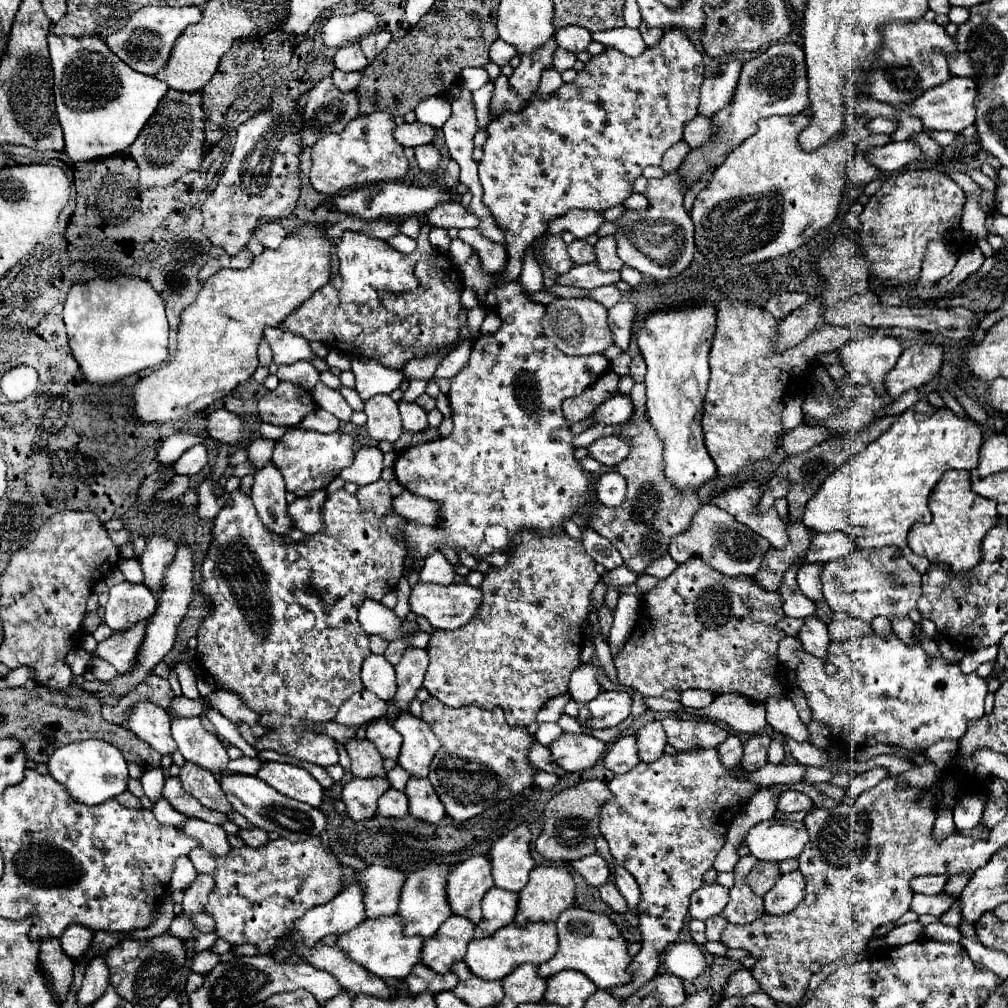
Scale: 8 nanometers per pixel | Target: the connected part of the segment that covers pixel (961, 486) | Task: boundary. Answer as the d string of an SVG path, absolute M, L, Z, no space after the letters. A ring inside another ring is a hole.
M950 470L936 484L928 500L932 522L928 526L912 526L908 532L908 548L930 562L946 564L952 572L966 572L982 560L982 540L986 532L998 524L994 500L978 496L970 488L970 472Z

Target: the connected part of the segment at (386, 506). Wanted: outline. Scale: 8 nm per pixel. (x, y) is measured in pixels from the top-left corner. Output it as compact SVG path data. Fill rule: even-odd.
M382 478L376 480L376 482L370 484L370 486L362 486L356 496L358 496L358 500L360 500L360 506L362 506L364 510L374 510L374 514L376 514L378 518L386 516L386 514L390 512L390 508L392 508L392 506L390 506L392 494L390 494L390 490L388 490L388 482L384 482Z

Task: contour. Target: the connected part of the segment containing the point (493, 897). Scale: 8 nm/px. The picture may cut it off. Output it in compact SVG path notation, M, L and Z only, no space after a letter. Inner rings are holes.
M492 888L482 900L482 920L476 924L474 938L486 938L494 930L514 922L518 908L518 894L502 888Z

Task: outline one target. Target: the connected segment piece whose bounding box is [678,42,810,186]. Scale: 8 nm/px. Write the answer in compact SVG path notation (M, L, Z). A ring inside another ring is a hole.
M772 44L766 52L758 54L756 58L748 60L742 66L734 96L730 104L718 110L718 114L712 116L714 120L714 132L712 136L696 150L690 150L682 164L678 166L678 174L686 186L696 184L702 180L702 174L714 172L714 168L746 138L750 138L756 132L756 122L760 118L768 116L788 116L788 114L800 114L810 106L808 100L808 76L806 76L806 62L804 62L804 50L796 44Z

